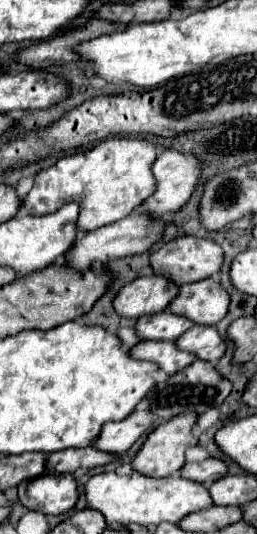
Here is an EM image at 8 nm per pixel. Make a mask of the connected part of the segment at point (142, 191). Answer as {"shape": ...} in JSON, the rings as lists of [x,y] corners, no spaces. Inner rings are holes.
{"shape":[[[108,138],[90,150],[64,156],[48,170],[42,170],[36,176],[30,194],[24,196],[22,206],[30,208],[34,214],[50,214],[62,206],[64,198],[64,204],[76,202],[80,206],[80,230],[90,232],[102,228],[126,218],[134,208],[146,202],[148,196],[154,194],[156,180],[152,174],[152,164],[156,156],[158,146],[154,142],[136,138]]]}

